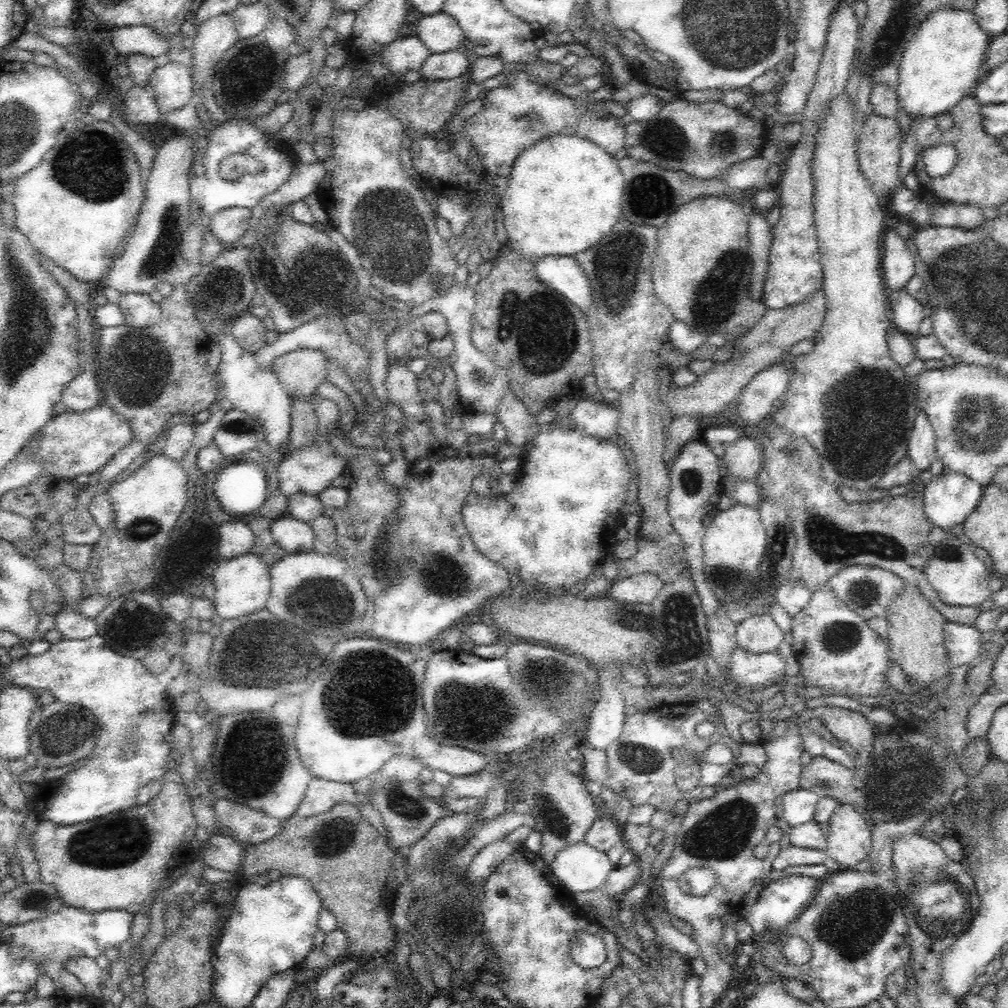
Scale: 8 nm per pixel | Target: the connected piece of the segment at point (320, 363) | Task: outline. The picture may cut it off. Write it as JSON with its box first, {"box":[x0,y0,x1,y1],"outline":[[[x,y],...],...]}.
{"box":[271,349,327,401],"outline":[[[296,349],[294,352],[289,352],[284,356],[276,358],[271,369],[290,397],[310,401],[316,394],[317,386],[327,376],[326,355],[320,352],[320,350]]]}

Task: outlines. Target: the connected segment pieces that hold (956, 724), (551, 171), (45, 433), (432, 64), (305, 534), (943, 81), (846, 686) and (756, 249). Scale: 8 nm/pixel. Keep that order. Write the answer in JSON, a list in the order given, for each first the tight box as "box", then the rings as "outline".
[{"box":[799,654,996,825],"outline":[[[990,654],[986,658],[982,658],[979,664],[974,668],[965,670],[967,673],[964,685],[966,689],[961,696],[948,700],[942,706],[938,706],[936,716],[934,716],[934,723],[928,724],[928,732],[918,732],[918,730],[906,730],[906,728],[896,728],[890,734],[880,734],[875,736],[872,745],[872,756],[870,762],[866,766],[866,770],[860,772],[853,772],[852,769],[846,768],[838,761],[830,760],[825,756],[812,757],[807,766],[803,766],[800,774],[799,786],[807,792],[818,794],[820,797],[834,798],[840,804],[852,804],[856,810],[862,810],[862,815],[865,820],[874,820],[868,822],[871,825],[886,822],[886,820],[900,820],[906,816],[912,816],[916,812],[944,809],[951,805],[951,798],[954,792],[959,787],[967,786],[969,776],[964,773],[964,770],[958,765],[956,756],[966,748],[971,739],[967,736],[966,722],[971,708],[978,703],[980,696],[987,692],[992,681],[992,672],[996,654]]]},{"box":[498,134,624,261],"outline":[[[559,134],[526,149],[517,161],[498,208],[507,230],[507,246],[526,261],[578,254],[600,242],[620,219],[624,180],[618,161],[598,144],[576,135]]]},{"box":[28,402,133,480],"outline":[[[103,402],[84,412],[66,408],[53,416],[28,442],[30,453],[43,462],[46,474],[73,480],[79,474],[94,474],[108,464],[111,458],[133,440],[132,429],[121,414]]]},{"box":[419,49,471,80],"outline":[[[460,49],[430,53],[419,70],[426,80],[450,80],[466,77],[471,66],[471,56]]]},{"box":[272,514,315,553],"outline":[[[285,514],[272,522],[272,538],[287,553],[305,553],[313,549],[315,534],[309,522]]]},{"box":[897,7,991,118],"outline":[[[950,7],[922,16],[914,38],[907,43],[899,64],[897,97],[903,110],[908,112],[911,118],[936,117],[954,108],[966,95],[973,95],[983,74],[983,60],[990,40],[991,36],[982,31],[974,20],[972,11]]]},{"box":[790,588,894,697],"outline":[[[819,588],[809,603],[791,619],[790,636],[800,663],[799,680],[804,686],[830,689],[828,695],[882,697],[887,694],[888,670],[894,664],[888,639],[872,630],[866,619],[839,601],[834,594]]]},{"box":[749,210,773,300],"outline":[[[750,210],[749,215],[749,254],[753,264],[750,276],[750,297],[759,300],[769,268],[773,226],[768,223],[766,214]]]}]

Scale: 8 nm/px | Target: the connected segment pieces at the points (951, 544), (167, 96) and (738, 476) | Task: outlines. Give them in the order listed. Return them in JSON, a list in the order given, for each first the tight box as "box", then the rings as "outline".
[{"box":[926,532,994,607],"outline":[[[960,532],[941,540],[927,562],[926,576],[940,602],[962,607],[979,607],[991,596],[988,582],[994,574],[986,557],[972,546]]]},{"box":[149,61,192,114],"outline":[[[169,61],[152,73],[149,86],[161,114],[178,110],[192,98],[192,71],[183,64]]]},{"box":[722,436,765,481],"outline":[[[745,436],[729,444],[722,458],[727,474],[738,481],[754,480],[765,462],[759,442]]]}]

